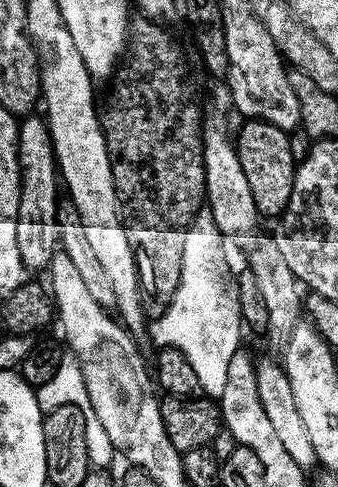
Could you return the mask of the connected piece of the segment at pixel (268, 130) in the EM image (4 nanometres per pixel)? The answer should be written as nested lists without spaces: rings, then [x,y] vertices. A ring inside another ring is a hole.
[[[247,120],[242,124],[244,126],[239,130],[239,139],[236,137],[233,143],[236,156],[240,158],[241,169],[249,180],[256,212],[263,218],[278,219],[289,204],[297,165],[289,150],[288,131],[258,120]]]

